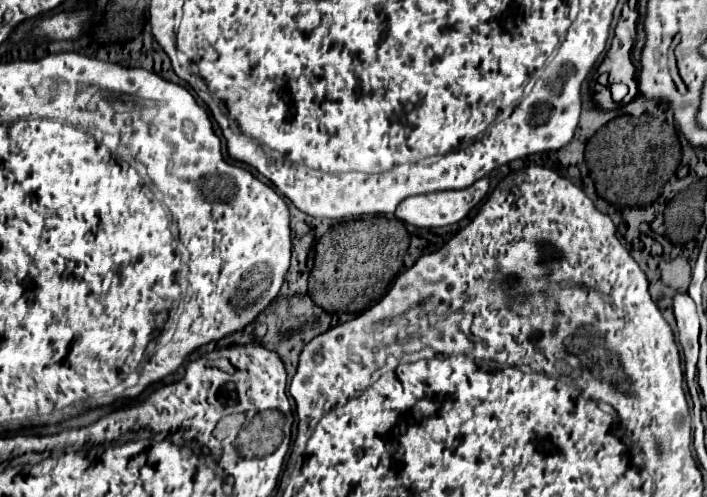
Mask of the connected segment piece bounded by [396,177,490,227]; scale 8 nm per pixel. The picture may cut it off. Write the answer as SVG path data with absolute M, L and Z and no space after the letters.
M482 177L464 191L440 191L404 199L396 217L414 227L446 227L462 221L488 193L488 177Z

